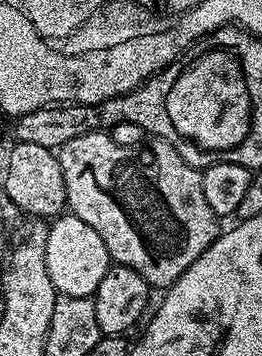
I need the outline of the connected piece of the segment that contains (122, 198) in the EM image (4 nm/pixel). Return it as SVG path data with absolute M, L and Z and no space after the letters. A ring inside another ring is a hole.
M90 131L62 145L57 158L67 191L68 212L83 219L83 223L107 243L110 262L139 271L150 287L164 291L181 278L183 271L187 271L207 247L211 247L219 235L219 215L211 211L211 203L203 196L202 170L196 164L188 165L186 154L172 140L155 140L159 139L146 139L139 145L123 147L115 143L108 132Z

